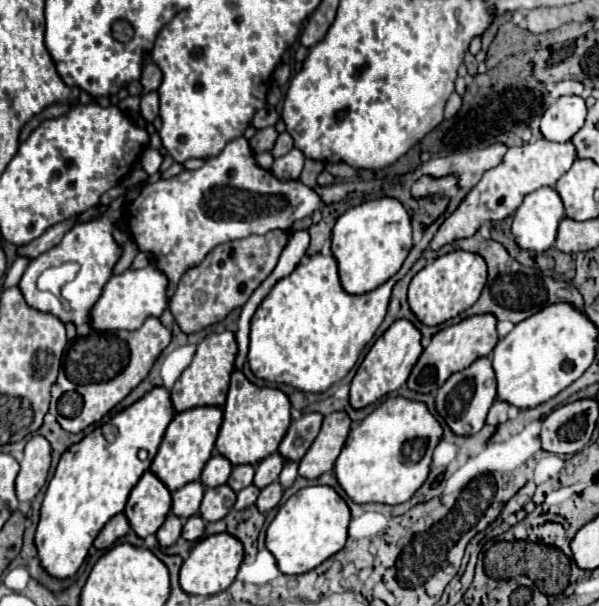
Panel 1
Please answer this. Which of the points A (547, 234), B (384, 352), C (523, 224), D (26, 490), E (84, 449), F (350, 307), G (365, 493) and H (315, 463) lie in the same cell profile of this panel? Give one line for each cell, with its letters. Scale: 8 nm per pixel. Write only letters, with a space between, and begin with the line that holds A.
A C
B
D
E
F
G
H

